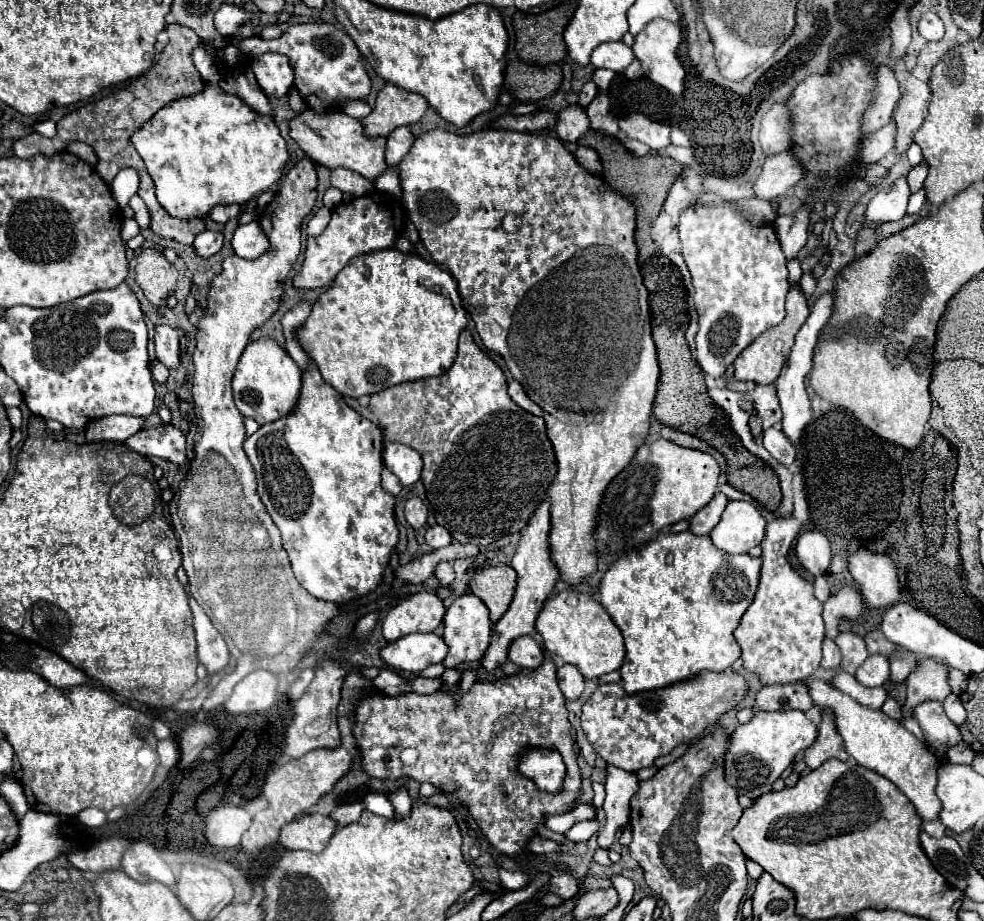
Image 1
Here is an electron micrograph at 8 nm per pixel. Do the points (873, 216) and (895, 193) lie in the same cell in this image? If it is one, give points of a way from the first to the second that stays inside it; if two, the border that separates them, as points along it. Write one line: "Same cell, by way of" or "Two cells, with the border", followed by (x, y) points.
Same cell, by way of (885, 204)

